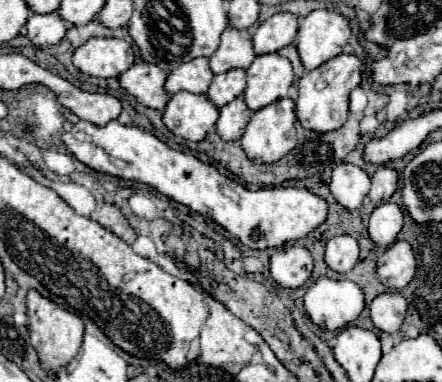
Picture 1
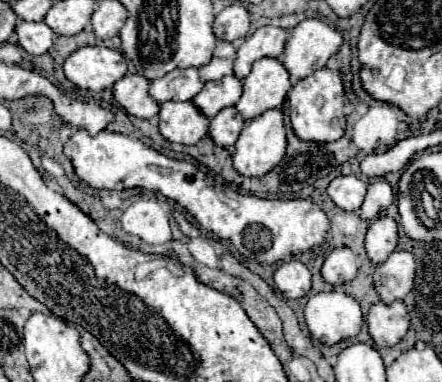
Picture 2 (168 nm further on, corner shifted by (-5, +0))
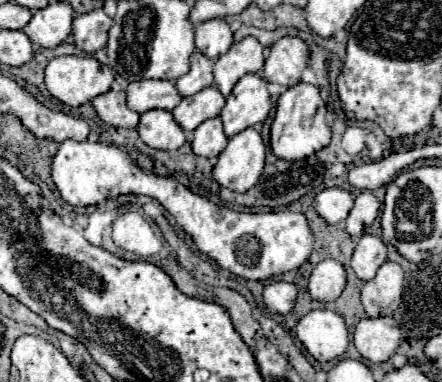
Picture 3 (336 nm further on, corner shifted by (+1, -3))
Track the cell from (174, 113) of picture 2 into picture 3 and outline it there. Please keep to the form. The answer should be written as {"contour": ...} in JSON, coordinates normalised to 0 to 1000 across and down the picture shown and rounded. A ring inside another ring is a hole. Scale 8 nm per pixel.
{"contour":[[[335,288],[317,298],[317,325],[308,330],[317,361],[353,393],[403,393],[421,372],[421,346],[407,335],[407,325],[394,314],[394,304],[380,288]]]}

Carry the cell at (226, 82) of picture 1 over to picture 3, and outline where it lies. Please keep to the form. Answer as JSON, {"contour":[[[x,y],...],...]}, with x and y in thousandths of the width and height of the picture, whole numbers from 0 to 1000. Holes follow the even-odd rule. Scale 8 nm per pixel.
{"contour":[[[471,225],[434,251],[412,257],[412,267],[389,288],[389,304],[421,346],[430,346],[448,335],[462,314],[498,304],[507,272],[511,251],[489,225]]]}

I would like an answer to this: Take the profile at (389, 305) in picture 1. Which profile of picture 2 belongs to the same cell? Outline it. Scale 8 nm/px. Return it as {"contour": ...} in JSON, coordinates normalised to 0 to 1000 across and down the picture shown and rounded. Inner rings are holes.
{"contour":[[[891,788],[887,798],[851,793],[833,814],[828,846],[837,882],[855,908],[887,908],[919,877],[928,825],[910,788]]]}

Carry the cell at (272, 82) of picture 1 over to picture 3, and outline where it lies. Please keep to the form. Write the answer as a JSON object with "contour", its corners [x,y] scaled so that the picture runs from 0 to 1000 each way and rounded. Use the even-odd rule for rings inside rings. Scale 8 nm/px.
{"contour":[[[593,194],[548,199],[498,293],[511,356],[520,361],[561,330],[597,319],[611,288],[615,262],[606,241],[606,209]]]}

